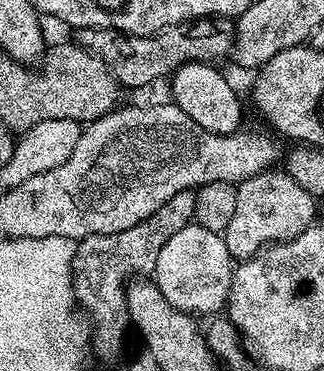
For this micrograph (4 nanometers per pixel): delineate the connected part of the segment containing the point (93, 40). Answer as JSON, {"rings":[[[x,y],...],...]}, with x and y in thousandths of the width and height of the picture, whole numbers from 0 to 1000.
{"rings":[[[645,46],[639,51],[590,51],[580,62],[552,62],[534,73],[519,73],[506,84],[494,84],[481,94],[392,94],[383,84],[330,84],[312,73],[265,73],[244,86],[241,113],[250,127],[259,127],[272,137],[284,140],[287,148],[302,151],[315,167],[330,175],[346,199],[355,202],[358,216],[367,218],[373,237],[395,240],[395,235],[457,235],[466,224],[481,224],[491,213],[515,216],[528,205],[531,194],[543,191],[568,170],[651,170],[664,173],[667,159],[704,159],[716,146],[716,113],[728,108],[728,67],[713,49],[704,46]]]}

